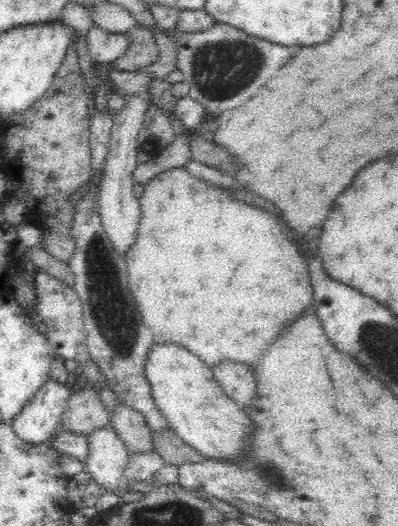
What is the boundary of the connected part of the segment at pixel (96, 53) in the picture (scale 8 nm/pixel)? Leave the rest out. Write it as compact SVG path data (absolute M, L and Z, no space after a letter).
M92 26L88 31L88 53L93 63L114 63L122 57L128 46L130 38L124 33L110 33L104 29Z

